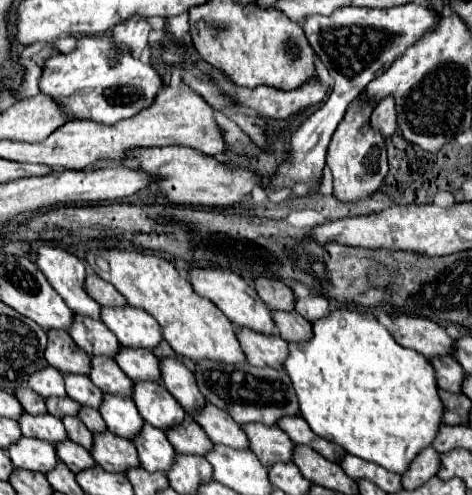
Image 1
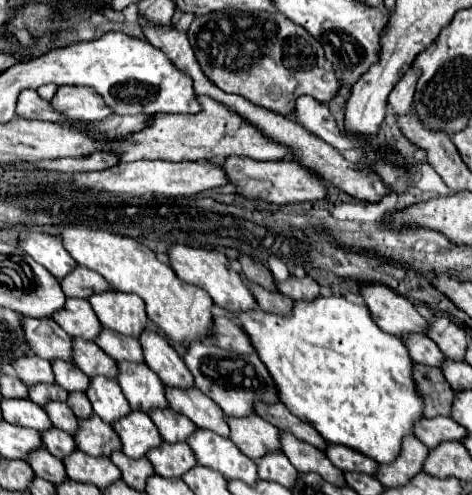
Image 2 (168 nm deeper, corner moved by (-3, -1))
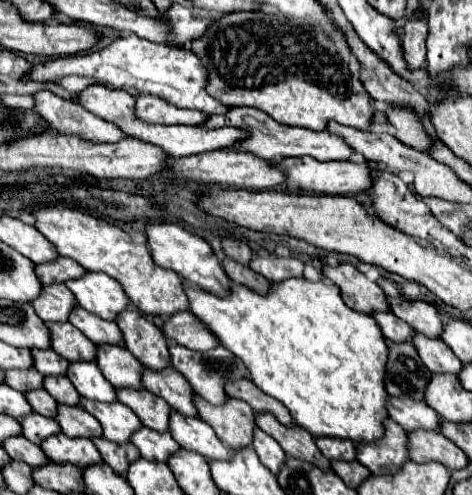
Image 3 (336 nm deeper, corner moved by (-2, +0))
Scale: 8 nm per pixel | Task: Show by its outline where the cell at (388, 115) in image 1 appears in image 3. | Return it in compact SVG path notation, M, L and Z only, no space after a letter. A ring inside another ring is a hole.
M414 17L412 21L406 21L404 25L404 37L402 37L402 47L404 47L404 61L410 71L418 71L426 63L426 17Z

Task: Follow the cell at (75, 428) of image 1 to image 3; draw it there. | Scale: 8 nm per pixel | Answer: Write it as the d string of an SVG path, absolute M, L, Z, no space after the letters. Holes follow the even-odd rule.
M36 389L36 391L26 393L26 399L36 413L40 413L44 417L52 417L52 419L58 415L58 403L44 389Z

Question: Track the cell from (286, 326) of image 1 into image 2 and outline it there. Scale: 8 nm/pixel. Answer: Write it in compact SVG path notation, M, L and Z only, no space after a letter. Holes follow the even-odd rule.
M249 284L249 290L257 302L257 306L265 312L277 312L277 314L289 314L293 300L281 292L269 292L259 284Z

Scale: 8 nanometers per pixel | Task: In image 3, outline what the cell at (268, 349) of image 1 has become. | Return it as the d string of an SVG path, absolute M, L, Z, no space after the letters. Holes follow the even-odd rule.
M190 311L172 315L164 323L162 331L168 339L174 339L178 345L194 351L208 351L218 347L218 337L214 337L210 329L206 329L206 325L202 325L202 321L198 321Z

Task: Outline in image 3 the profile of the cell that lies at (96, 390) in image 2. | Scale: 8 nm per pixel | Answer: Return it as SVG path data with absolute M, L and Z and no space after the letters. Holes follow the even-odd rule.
M70 363L68 379L74 383L76 391L86 399L106 403L118 401L116 389L106 381L102 371L94 363Z

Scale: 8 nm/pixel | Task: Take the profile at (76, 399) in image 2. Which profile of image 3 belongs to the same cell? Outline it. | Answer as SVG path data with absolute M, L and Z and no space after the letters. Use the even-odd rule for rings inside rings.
M46 377L44 389L62 405L70 405L70 407L80 405L80 393L74 389L68 377Z

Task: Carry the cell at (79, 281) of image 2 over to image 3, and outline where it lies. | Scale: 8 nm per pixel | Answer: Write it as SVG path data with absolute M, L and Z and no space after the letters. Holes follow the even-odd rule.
M58 257L54 263L36 265L36 275L40 277L40 281L42 281L44 285L52 285L52 283L66 283L66 281L70 281L70 279L84 277L86 271L84 271L82 265L78 265L74 259Z

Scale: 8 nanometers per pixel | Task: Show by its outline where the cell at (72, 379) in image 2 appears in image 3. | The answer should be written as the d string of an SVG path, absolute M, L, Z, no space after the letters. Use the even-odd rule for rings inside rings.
M34 349L32 351L34 355L34 363L36 363L36 369L42 373L42 375L52 375L52 377L58 377L58 375L66 375L66 369L68 369L68 361L64 357L60 357L58 353L54 353L52 349Z

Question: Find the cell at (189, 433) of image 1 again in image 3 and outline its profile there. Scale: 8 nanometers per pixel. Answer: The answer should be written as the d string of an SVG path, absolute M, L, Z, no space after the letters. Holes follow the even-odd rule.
M118 389L118 401L130 405L144 427L158 433L166 433L170 429L172 407L160 397L154 397L154 393L146 389Z

